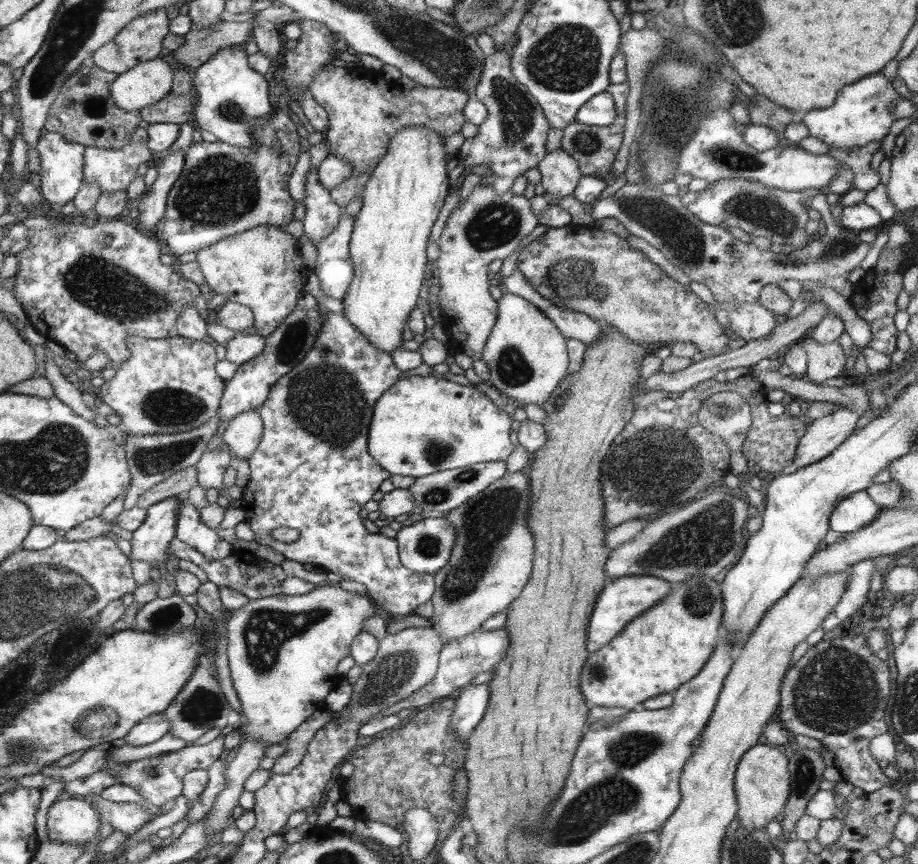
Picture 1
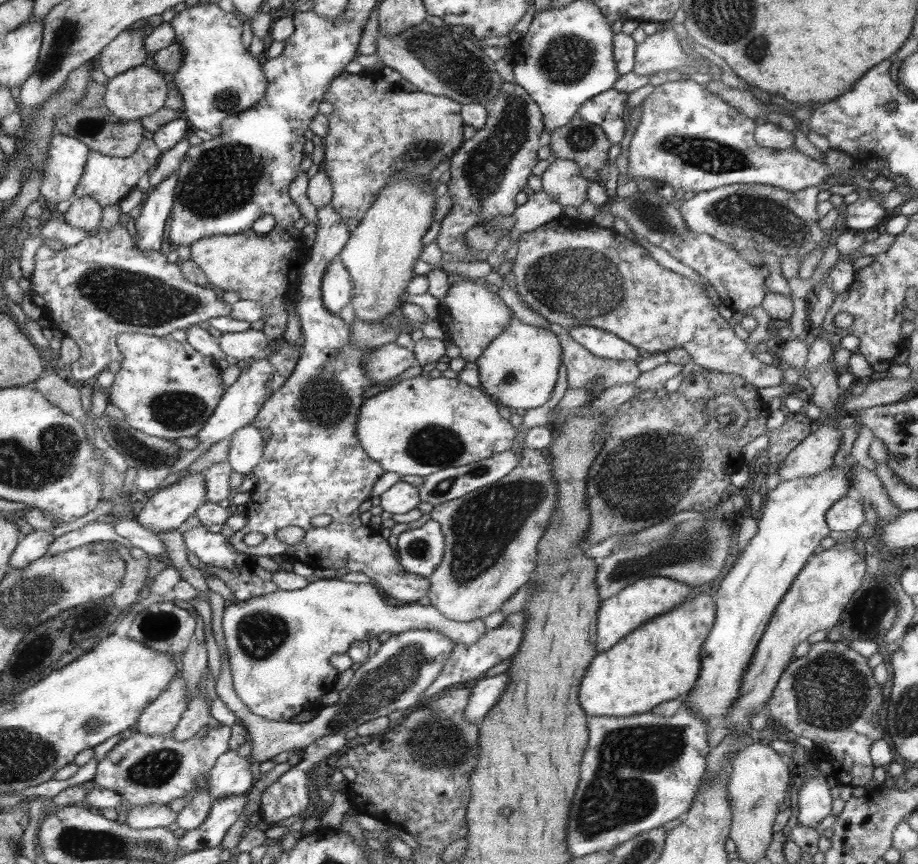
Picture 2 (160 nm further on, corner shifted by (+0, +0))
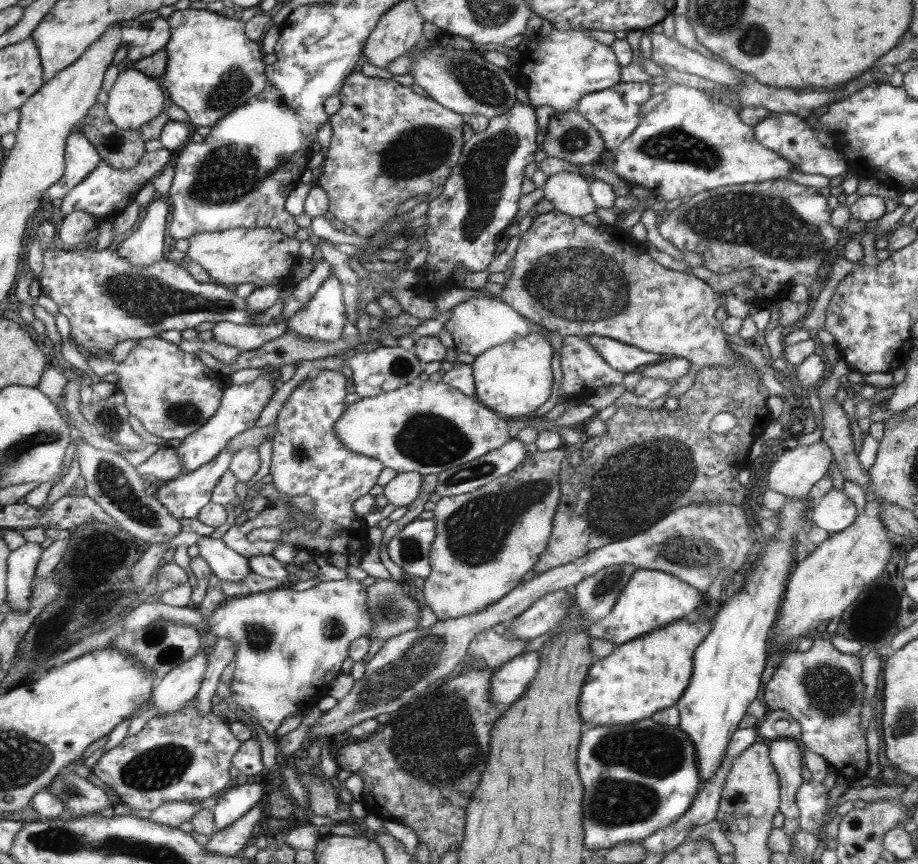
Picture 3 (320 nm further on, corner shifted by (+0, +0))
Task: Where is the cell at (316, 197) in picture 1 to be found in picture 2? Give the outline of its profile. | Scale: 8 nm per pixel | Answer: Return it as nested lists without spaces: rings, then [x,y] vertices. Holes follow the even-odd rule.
[[[329,203],[317,209],[316,230],[315,243],[310,248],[312,256],[303,268],[301,274],[303,284],[297,290],[302,297],[295,306],[295,313],[304,336],[304,344],[302,344],[299,360],[291,376],[280,390],[271,394],[253,422],[253,425],[260,430],[270,430],[271,437],[267,444],[264,444],[265,448],[260,463],[252,470],[257,483],[250,492],[249,501],[245,504],[244,514],[248,516],[248,523],[231,536],[230,543],[236,551],[246,554],[251,560],[260,556],[272,558],[281,555],[291,561],[306,563],[314,569],[348,568],[350,572],[364,572],[372,582],[378,582],[379,590],[382,591],[383,596],[393,601],[392,604],[416,603],[419,600],[425,600],[430,592],[430,578],[406,572],[398,556],[393,554],[394,550],[388,545],[387,540],[379,532],[376,534],[370,532],[370,528],[364,526],[358,518],[358,506],[362,504],[362,500],[370,496],[372,484],[385,472],[383,467],[363,450],[363,444],[360,443],[358,436],[359,430],[357,430],[359,410],[365,401],[362,399],[362,394],[364,394],[365,386],[374,384],[371,378],[367,377],[364,366],[366,366],[367,358],[375,353],[377,348],[360,350],[358,346],[355,346],[351,342],[352,332],[354,332],[351,330],[352,324],[344,322],[338,314],[332,314],[323,302],[324,273],[327,272],[327,266],[345,248],[348,237],[351,236],[347,222]],[[318,514],[332,516],[332,522],[321,528],[312,526],[310,520]],[[286,526],[299,526],[305,530],[305,535],[298,544],[290,546],[277,537],[276,531]],[[251,532],[258,534],[258,541],[254,546],[243,541],[243,536]]]

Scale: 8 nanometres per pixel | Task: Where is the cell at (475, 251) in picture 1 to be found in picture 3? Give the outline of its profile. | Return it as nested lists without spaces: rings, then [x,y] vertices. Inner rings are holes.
[[[473,296],[454,305],[451,309],[452,317],[445,322],[445,326],[452,334],[453,348],[475,357],[495,346],[518,341],[519,338],[527,337],[532,332],[529,320],[524,318],[515,307],[508,306],[508,303],[498,298]]]

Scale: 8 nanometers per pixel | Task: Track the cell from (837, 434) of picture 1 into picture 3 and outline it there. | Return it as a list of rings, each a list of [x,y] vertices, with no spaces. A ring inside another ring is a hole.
[[[821,438],[796,439],[794,443],[786,445],[774,466],[770,468],[767,489],[781,493],[788,499],[806,497],[816,482],[826,477],[832,461],[832,452]]]

